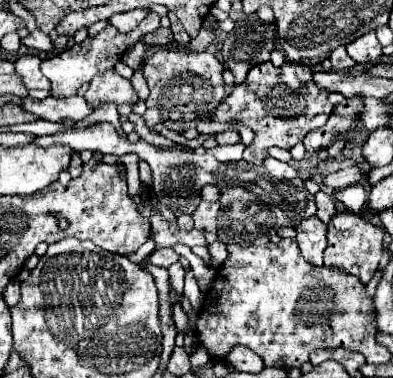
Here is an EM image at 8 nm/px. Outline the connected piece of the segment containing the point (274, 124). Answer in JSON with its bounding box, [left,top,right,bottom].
[212,62,332,164]

